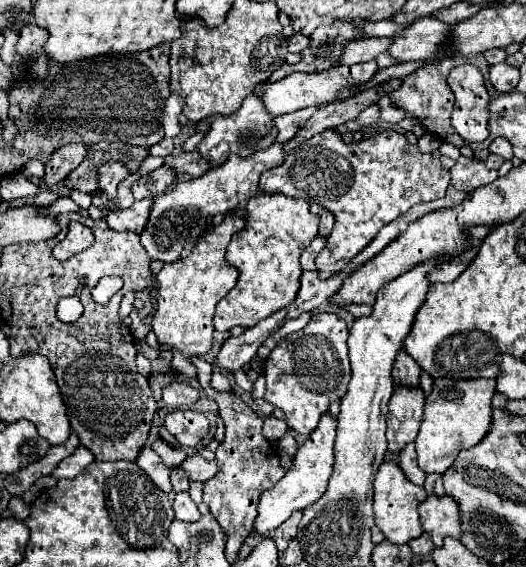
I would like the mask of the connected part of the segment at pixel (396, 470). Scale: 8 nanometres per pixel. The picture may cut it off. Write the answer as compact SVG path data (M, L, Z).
M394 459L380 463L376 477L374 477L374 521L378 529L384 533L384 537L390 543L408 543L414 537L420 537L422 525L418 517L418 503L424 501L428 495L424 487L414 485L408 481L404 471L398 467Z

